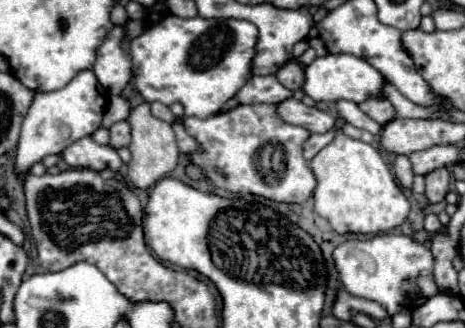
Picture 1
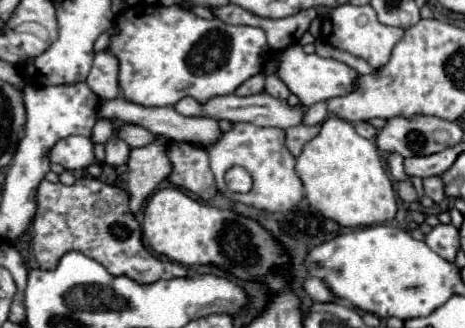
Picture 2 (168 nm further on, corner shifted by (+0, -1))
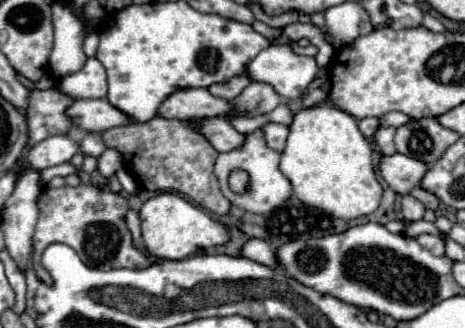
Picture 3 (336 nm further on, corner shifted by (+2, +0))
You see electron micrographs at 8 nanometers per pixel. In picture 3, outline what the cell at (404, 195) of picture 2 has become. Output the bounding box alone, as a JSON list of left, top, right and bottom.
[401,195,425,221]

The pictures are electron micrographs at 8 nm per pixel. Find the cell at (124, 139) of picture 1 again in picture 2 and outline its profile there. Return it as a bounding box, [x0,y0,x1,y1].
[105,138,131,168]

